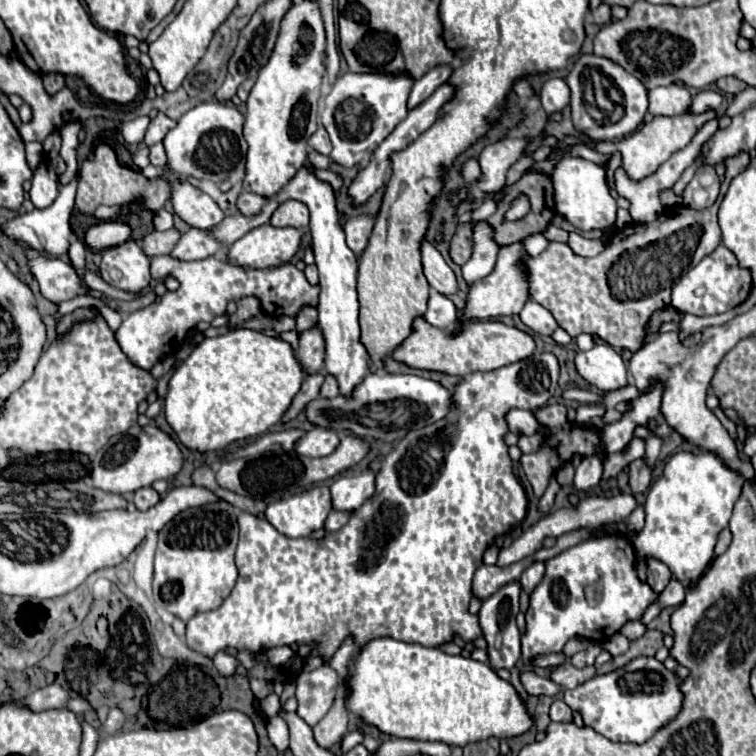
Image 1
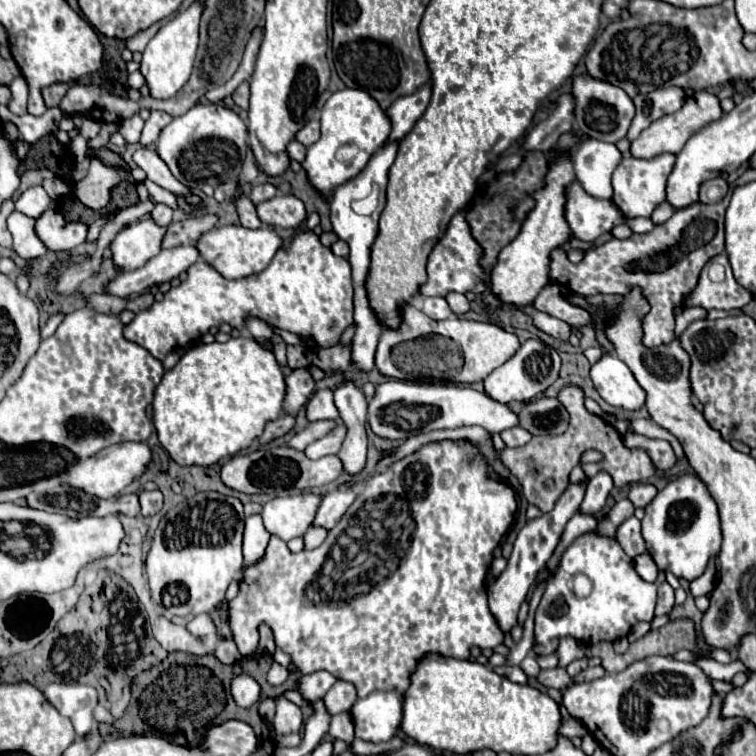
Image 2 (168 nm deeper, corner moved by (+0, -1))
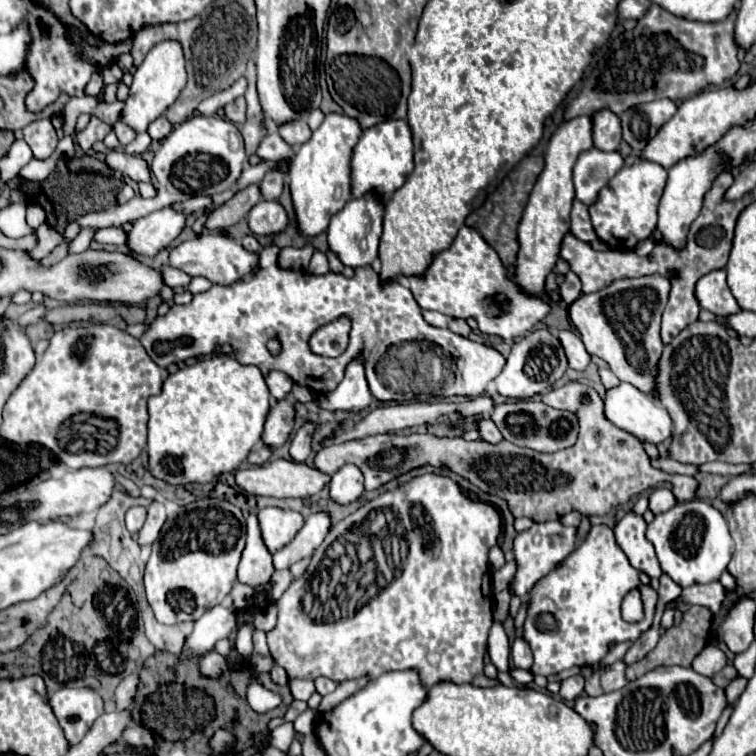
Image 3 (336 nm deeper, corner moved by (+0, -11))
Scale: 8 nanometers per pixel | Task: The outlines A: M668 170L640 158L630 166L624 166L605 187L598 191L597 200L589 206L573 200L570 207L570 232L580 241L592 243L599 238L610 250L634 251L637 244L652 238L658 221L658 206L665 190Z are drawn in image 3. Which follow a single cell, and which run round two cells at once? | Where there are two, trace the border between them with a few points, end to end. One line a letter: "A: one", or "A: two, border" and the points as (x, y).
A: two, border (588, 206), (589, 221), (594, 233), (598, 237)

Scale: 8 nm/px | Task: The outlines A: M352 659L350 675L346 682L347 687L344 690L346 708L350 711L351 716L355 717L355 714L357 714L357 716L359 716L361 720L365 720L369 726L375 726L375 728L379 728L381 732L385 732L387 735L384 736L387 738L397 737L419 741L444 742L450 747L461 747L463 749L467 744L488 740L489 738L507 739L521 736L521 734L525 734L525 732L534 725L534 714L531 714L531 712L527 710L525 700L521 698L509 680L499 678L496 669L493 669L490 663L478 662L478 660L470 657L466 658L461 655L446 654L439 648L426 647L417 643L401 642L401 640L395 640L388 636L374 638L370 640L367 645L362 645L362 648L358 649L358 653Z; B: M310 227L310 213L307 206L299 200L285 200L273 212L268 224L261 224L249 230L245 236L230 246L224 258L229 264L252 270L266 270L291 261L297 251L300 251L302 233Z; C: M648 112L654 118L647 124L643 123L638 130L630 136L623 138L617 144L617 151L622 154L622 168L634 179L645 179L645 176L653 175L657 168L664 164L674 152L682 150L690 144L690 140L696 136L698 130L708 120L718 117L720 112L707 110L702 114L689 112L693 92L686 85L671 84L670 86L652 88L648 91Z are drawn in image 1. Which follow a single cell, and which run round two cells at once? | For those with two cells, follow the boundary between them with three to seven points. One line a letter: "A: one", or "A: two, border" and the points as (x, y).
A: one
B: two, border (269, 223), (275, 226), (290, 226), (303, 230)
C: two, border (688, 111), (676, 115), (654, 116)

